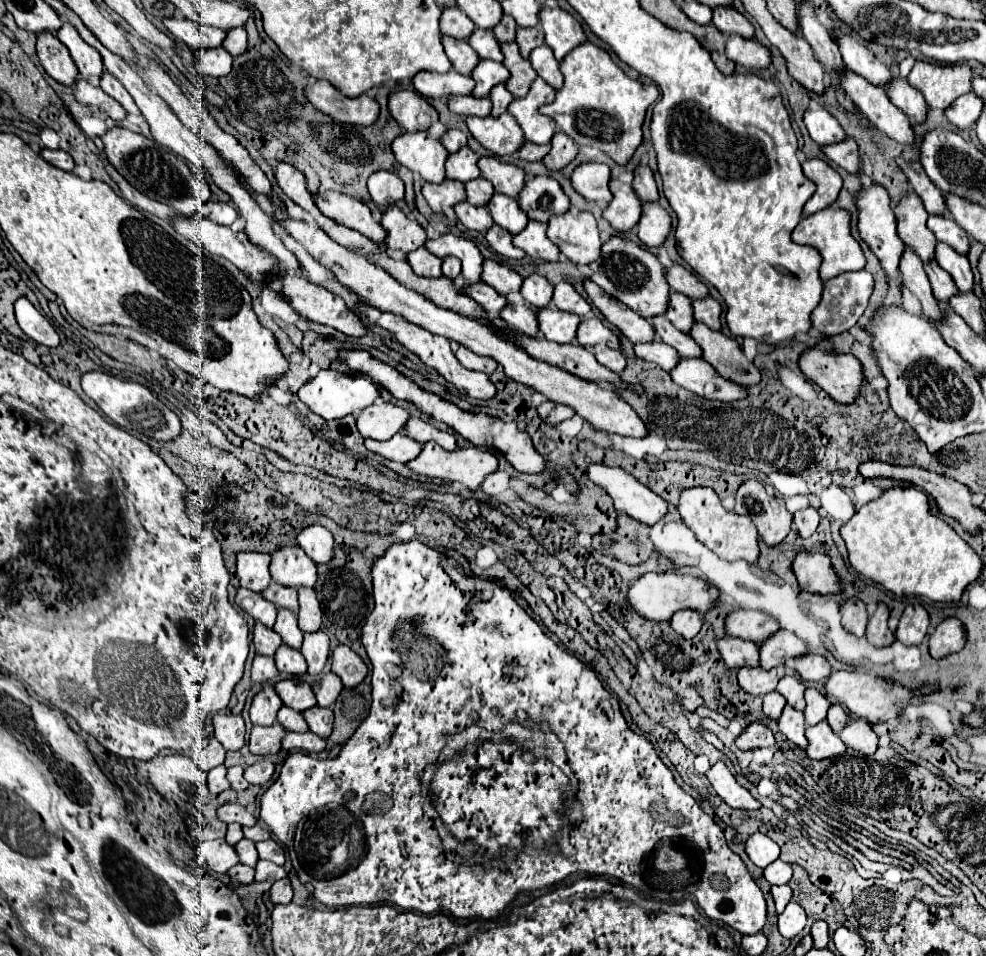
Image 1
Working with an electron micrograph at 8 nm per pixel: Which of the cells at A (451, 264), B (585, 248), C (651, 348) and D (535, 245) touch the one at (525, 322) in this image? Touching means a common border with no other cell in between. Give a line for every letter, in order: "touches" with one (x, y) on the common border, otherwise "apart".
A: apart
B: apart
C: apart
D: apart

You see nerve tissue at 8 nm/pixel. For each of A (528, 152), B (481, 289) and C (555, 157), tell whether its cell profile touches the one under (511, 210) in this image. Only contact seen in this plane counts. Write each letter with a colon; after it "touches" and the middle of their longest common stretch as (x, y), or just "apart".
A: apart
B: apart
C: apart

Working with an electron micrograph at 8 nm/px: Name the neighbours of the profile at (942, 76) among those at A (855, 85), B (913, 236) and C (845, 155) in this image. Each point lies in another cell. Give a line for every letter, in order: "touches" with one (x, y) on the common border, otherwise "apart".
A: apart
B: apart
C: apart

